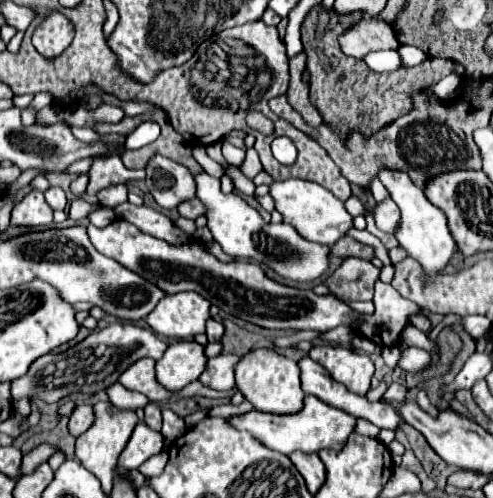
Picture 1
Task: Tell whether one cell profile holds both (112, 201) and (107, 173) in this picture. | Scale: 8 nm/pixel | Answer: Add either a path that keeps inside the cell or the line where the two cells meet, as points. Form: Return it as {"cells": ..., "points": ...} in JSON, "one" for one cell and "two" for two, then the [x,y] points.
{"cells":"two","points":[[104,189],[106,189],[106,187],[111,187],[114,185],[127,184]]}

